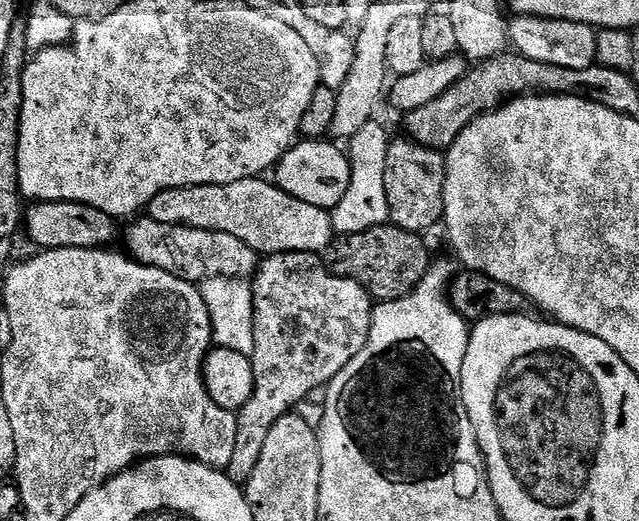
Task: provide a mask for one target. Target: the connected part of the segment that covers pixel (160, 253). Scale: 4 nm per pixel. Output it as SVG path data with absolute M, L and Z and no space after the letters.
M136 218L129 224L132 225L124 236L124 244L128 247L127 255L146 266L166 270L166 274L174 274L174 278L182 278L191 284L199 285L210 278L238 280L251 277L255 273L258 254L250 246L246 246L246 242L238 242L234 234L154 222L147 218Z

